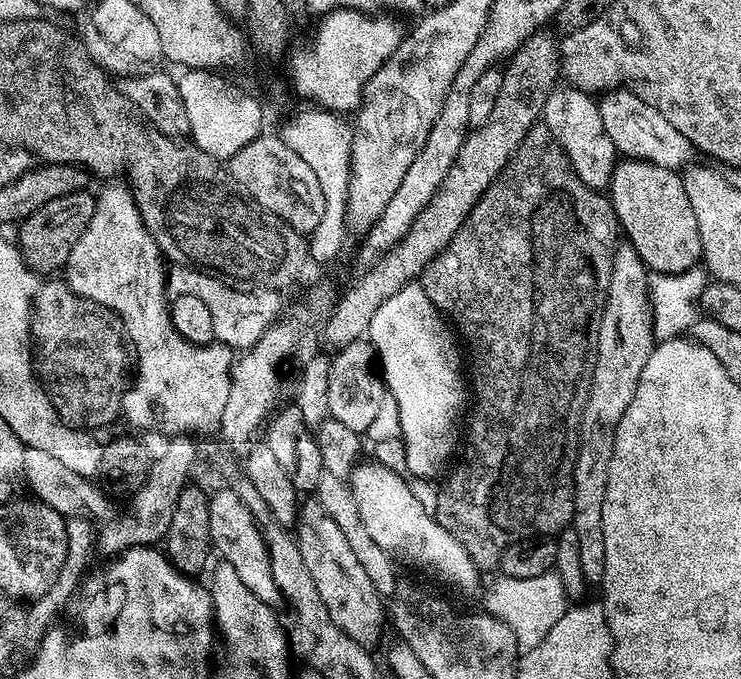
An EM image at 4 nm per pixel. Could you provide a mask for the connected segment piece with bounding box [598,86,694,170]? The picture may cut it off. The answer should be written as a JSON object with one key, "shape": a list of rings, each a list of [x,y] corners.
{"shape":[[[627,87],[605,91],[598,103],[602,126],[606,126],[606,134],[610,134],[610,140],[621,157],[649,160],[652,164],[677,170],[683,169],[693,159],[694,147],[686,134],[678,131],[664,115],[654,110],[654,106],[642,102],[642,98],[628,91]]]}

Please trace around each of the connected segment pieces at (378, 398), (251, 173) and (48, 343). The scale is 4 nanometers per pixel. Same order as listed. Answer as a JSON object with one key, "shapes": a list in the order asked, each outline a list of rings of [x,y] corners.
{"shapes":[[[[367,339],[350,342],[335,353],[328,369],[330,382],[330,406],[328,415],[333,420],[350,426],[350,430],[364,434],[377,417],[386,397],[386,387],[381,373],[378,371],[377,361],[374,359],[374,349]]],[[[261,134],[246,142],[238,154],[227,161],[226,167],[240,187],[266,212],[273,212],[294,230],[311,234],[324,220],[324,187],[318,174],[310,170],[303,158],[298,158],[290,146],[278,134]]],[[[63,279],[52,280],[41,283],[40,289],[36,291],[36,299],[32,301],[32,326],[34,329],[34,367],[37,377],[44,385],[44,391],[52,398],[52,404],[56,411],[60,413],[61,420],[72,427],[81,430],[97,430],[103,424],[112,424],[122,416],[122,405],[124,403],[124,394],[130,387],[130,381],[134,376],[134,349],[128,337],[128,330],[124,325],[124,320],[114,310],[99,304],[94,300],[82,298],[67,284]]]]}

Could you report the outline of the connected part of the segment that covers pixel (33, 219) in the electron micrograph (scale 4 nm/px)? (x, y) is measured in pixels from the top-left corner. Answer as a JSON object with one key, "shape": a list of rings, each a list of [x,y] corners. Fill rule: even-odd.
{"shape":[[[81,190],[63,195],[62,198],[51,199],[45,206],[21,221],[18,246],[33,271],[45,274],[44,272],[63,269],[67,265],[74,243],[78,242],[86,230],[96,209],[96,196],[90,193],[91,191]]]}

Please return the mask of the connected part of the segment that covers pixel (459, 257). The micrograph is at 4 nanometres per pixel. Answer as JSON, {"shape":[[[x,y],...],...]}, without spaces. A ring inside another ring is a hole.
{"shape":[[[537,122],[526,136],[522,138],[522,142],[518,146],[516,153],[510,158],[510,162],[502,170],[500,176],[497,177],[494,183],[492,183],[486,192],[482,194],[480,200],[473,205],[470,211],[468,211],[467,218],[462,222],[458,232],[454,234],[453,240],[441,250],[431,262],[429,262],[427,268],[425,268],[422,273],[422,285],[430,302],[432,302],[434,307],[438,308],[453,325],[457,326],[457,324],[460,324],[460,330],[458,328],[458,332],[462,337],[463,343],[466,345],[467,355],[470,356],[473,352],[476,352],[476,362],[470,367],[470,396],[472,399],[470,404],[470,418],[472,414],[472,421],[468,424],[468,445],[464,448],[464,461],[462,461],[456,469],[453,467],[451,471],[447,473],[447,476],[449,475],[448,481],[441,486],[440,493],[436,496],[434,515],[437,522],[441,524],[443,528],[450,530],[450,534],[454,534],[454,538],[458,538],[458,542],[462,542],[462,546],[466,546],[466,554],[470,554],[470,558],[475,562],[477,568],[481,570],[487,570],[487,568],[493,568],[493,570],[499,569],[500,559],[505,550],[508,549],[509,544],[516,544],[519,540],[538,538],[538,530],[540,530],[540,538],[552,538],[571,525],[572,515],[574,514],[574,462],[576,461],[576,455],[578,454],[578,446],[580,445],[582,414],[586,410],[587,397],[585,393],[588,392],[589,372],[591,371],[592,360],[596,357],[596,351],[598,350],[598,330],[600,329],[600,318],[604,315],[604,297],[610,286],[612,263],[614,262],[614,254],[618,247],[616,232],[618,236],[618,221],[616,219],[616,212],[612,209],[611,199],[609,199],[603,191],[586,186],[586,182],[582,182],[582,178],[578,178],[574,166],[570,166],[570,158],[564,153],[562,146],[554,138],[554,134],[550,134],[550,130],[543,122]]]}

